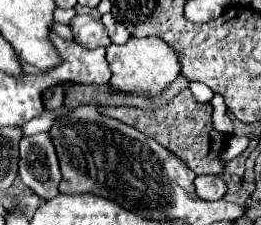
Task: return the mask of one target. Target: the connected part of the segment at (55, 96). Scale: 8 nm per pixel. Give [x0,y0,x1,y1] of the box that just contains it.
[43,85,63,109]

